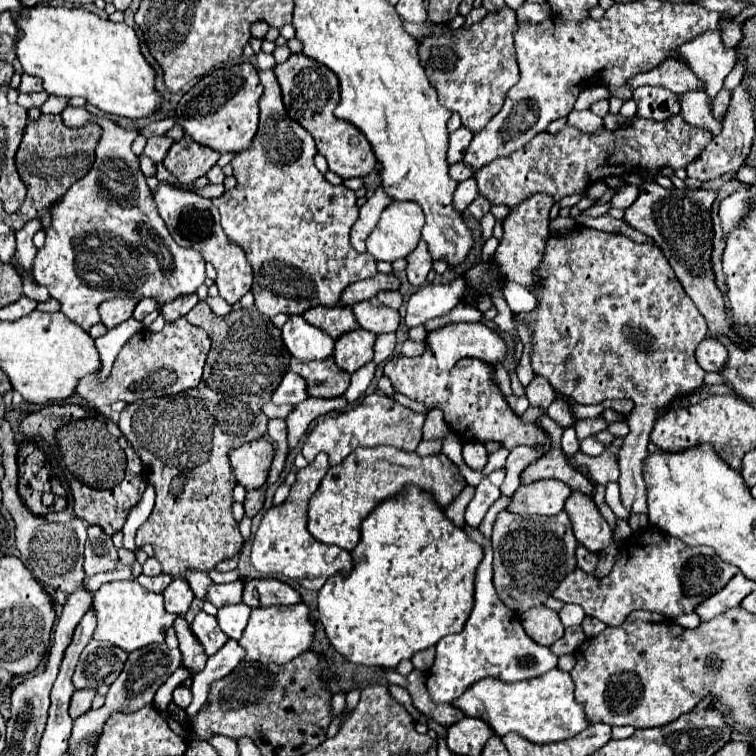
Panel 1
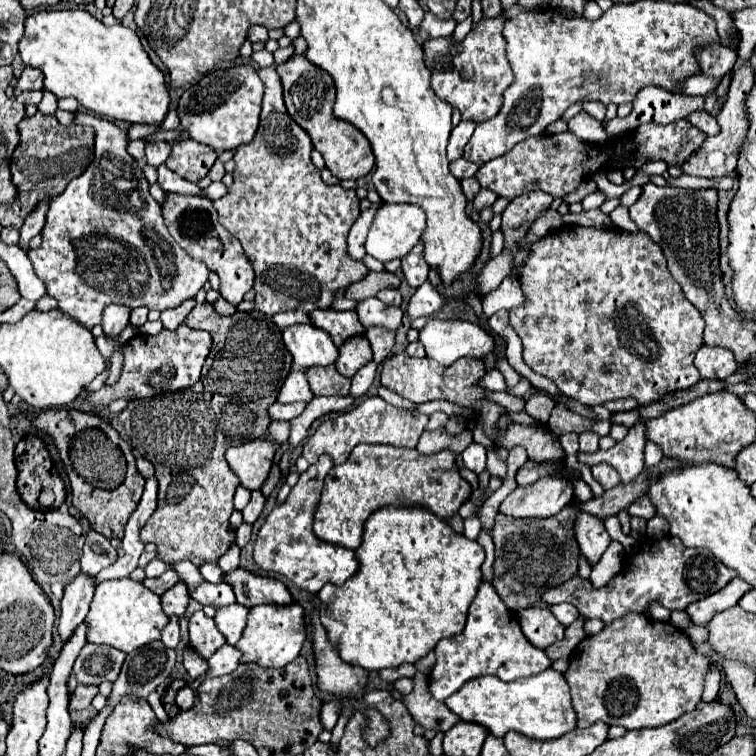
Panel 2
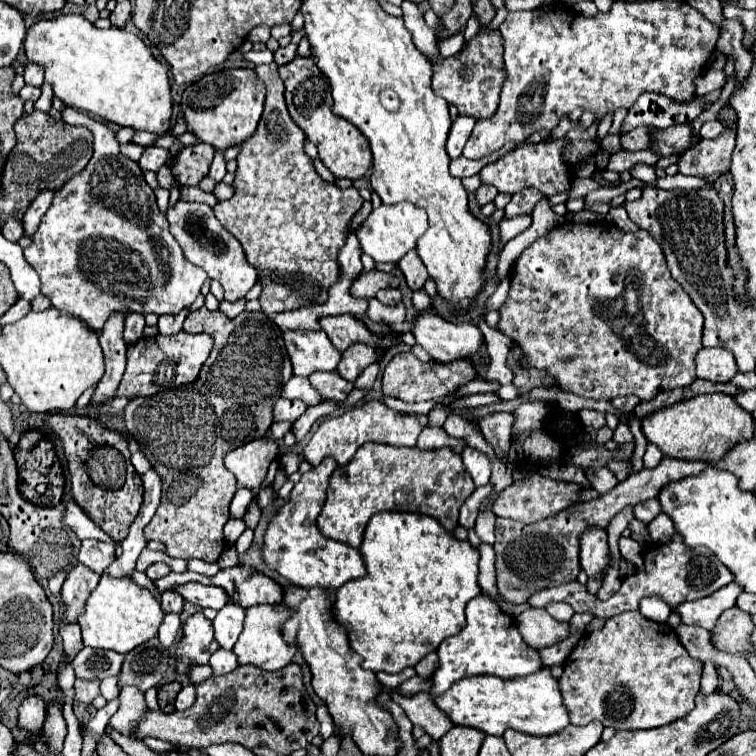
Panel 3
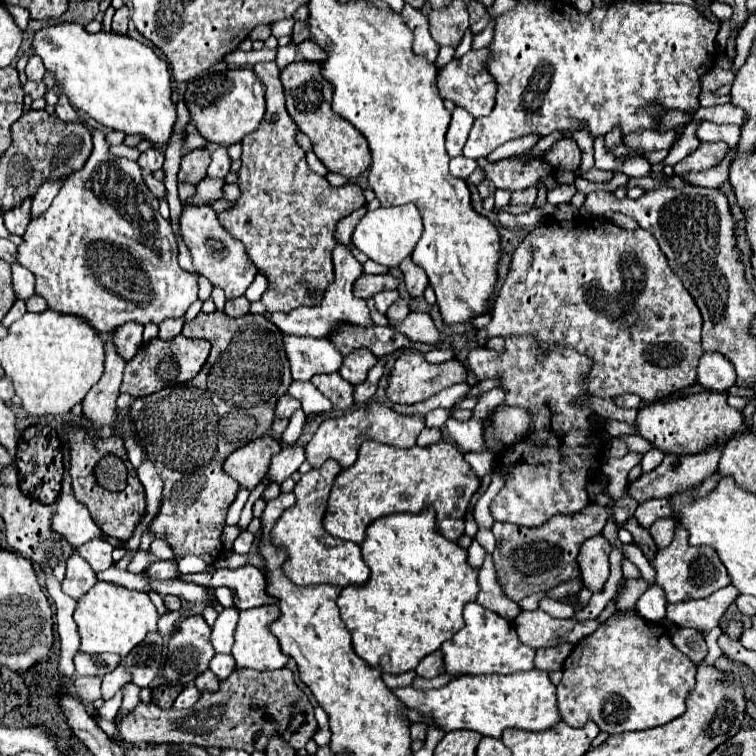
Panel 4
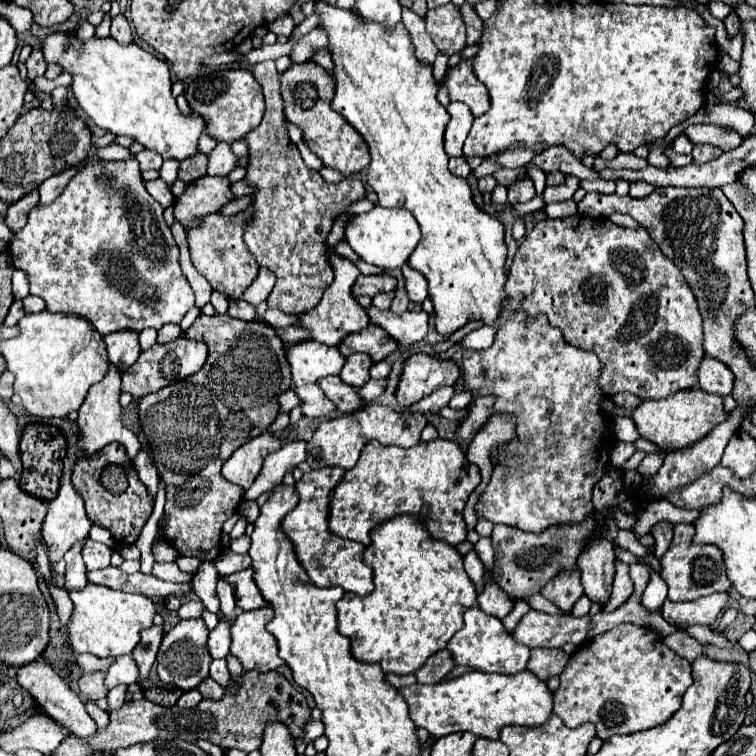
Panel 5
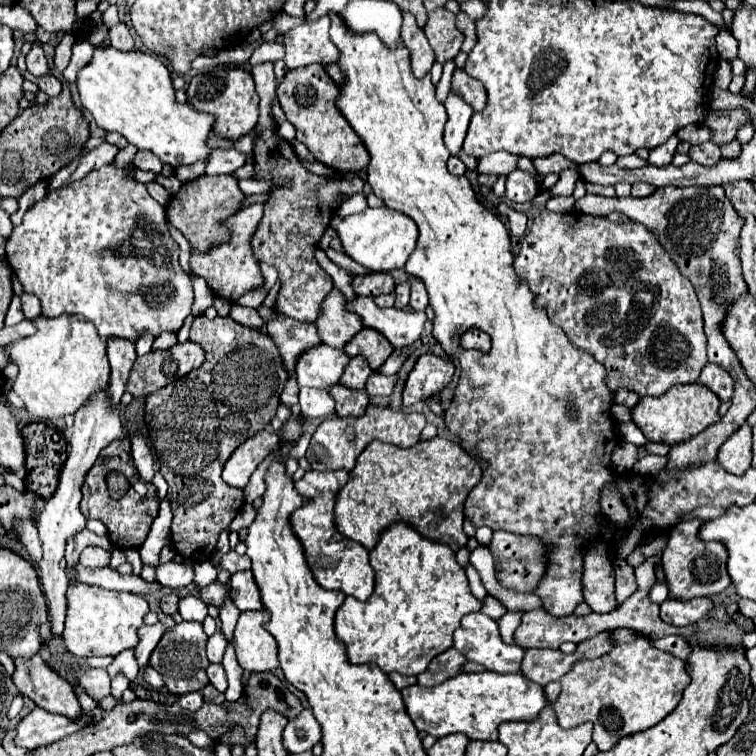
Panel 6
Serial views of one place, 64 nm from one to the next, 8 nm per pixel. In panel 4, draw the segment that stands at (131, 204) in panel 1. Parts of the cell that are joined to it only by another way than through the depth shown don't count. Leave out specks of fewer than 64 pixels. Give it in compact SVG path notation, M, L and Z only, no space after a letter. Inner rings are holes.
M60 94L60 100L56 104L56 114L64 120L64 122L78 122L78 112L70 106L68 100L64 100L64 96ZM92 130L92 136L94 136L94 150L88 158L88 162L84 164L82 170L78 170L76 174L70 174L66 180L64 180L64 186L60 188L58 196L54 198L52 206L36 220L32 220L28 224L28 230L24 234L24 244L18 246L18 254L20 254L20 264L26 266L28 270L34 272L36 276L36 294L44 296L46 302L48 302L48 308L56 310L56 312L64 312L64 314L74 314L74 316L82 316L96 332L104 334L104 332L110 332L118 326L122 326L124 322L128 320L136 320L136 322L156 322L160 324L162 320L166 318L178 318L178 316L184 316L188 306L198 298L198 276L192 274L192 272L186 272L184 268L180 268L178 264L178 244L176 244L176 238L174 238L174 232L172 232L172 226L166 218L162 218L162 214L158 212L158 198L146 188L144 184L144 178L142 178L142 170L136 162L128 160L128 158L118 158L114 154L110 154L110 144L106 140L106 134L102 130Z

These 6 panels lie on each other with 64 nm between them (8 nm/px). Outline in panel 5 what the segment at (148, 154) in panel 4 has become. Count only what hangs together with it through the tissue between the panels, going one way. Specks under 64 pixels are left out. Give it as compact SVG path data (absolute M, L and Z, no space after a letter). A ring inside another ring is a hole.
M152 150L138 152L136 160L140 162L140 170L160 170L160 166L162 166L162 156Z

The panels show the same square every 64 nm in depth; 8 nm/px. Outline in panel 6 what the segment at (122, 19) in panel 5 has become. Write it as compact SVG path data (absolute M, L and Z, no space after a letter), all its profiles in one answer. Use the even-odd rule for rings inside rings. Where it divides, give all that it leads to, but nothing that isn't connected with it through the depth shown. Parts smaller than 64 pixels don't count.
M118 22L116 26L110 28L110 44L116 46L118 50L132 50L134 48L134 40L130 36L130 30L124 22Z

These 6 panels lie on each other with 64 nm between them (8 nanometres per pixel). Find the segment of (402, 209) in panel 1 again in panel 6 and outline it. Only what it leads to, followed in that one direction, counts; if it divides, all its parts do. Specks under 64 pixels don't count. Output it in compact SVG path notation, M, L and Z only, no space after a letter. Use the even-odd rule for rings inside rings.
M388 206L366 208L360 214L352 214L344 218L336 216L330 222L330 226L338 230L344 252L356 262L360 262L362 266L372 268L376 272L390 272L394 268L402 268L418 240L418 226L414 224L414 220L402 212L390 210Z

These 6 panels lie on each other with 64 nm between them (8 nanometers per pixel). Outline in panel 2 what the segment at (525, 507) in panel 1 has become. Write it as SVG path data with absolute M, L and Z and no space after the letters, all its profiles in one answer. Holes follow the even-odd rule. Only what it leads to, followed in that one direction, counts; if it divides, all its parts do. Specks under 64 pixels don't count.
M540 478L526 488L518 486L500 504L500 512L514 518L544 518L558 514L572 498L572 486L562 478Z

